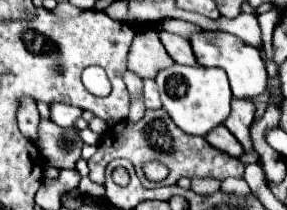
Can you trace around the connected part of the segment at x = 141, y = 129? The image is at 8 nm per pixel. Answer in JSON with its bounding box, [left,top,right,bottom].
[88,109,244,189]

